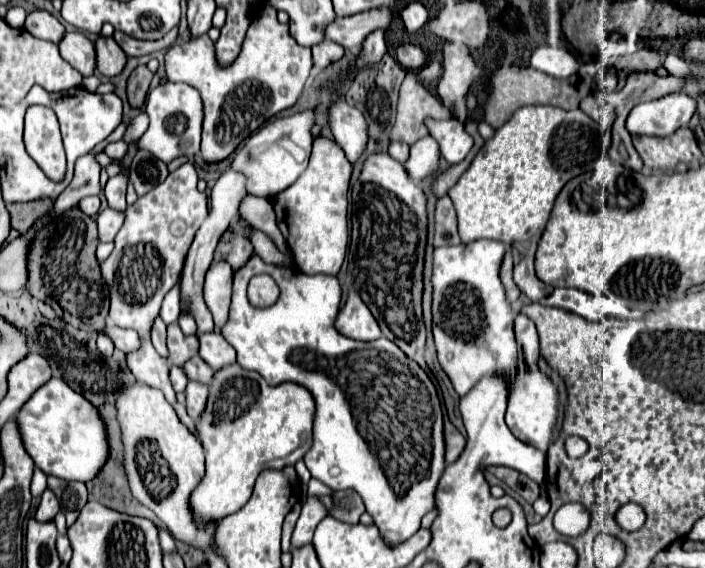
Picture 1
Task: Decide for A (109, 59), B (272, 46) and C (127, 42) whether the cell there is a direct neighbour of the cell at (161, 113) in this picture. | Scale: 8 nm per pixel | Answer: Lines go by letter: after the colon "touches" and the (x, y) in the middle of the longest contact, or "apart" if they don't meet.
A: apart
B: touches (202, 107)
C: apart

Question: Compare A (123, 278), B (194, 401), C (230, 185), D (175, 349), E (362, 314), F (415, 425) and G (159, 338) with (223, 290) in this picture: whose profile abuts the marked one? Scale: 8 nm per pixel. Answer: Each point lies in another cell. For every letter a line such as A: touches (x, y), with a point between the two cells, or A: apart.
A: apart
B: apart
C: touches (203, 298)
D: apart
E: apart
F: touches (230, 301)
G: apart

